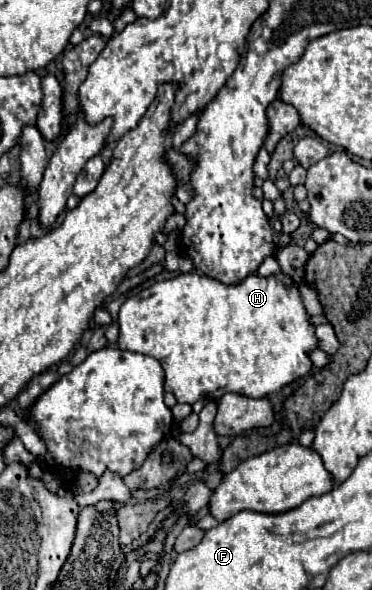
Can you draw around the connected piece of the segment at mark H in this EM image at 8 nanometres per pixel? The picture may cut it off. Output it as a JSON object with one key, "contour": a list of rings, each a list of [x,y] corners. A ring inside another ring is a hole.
{"contour":[[[194,271],[190,273],[180,273],[172,279],[164,279],[164,281],[158,281],[154,285],[150,285],[148,289],[144,289],[142,293],[130,297],[124,301],[124,305],[120,307],[120,317],[118,317],[118,325],[120,325],[120,341],[118,341],[118,347],[120,349],[128,349],[128,351],[136,351],[136,353],[142,353],[142,355],[150,355],[154,359],[160,361],[164,373],[166,373],[166,381],[164,381],[164,389],[166,391],[172,391],[178,399],[178,403],[196,403],[204,397],[218,397],[220,393],[246,393],[248,397],[266,397],[268,393],[274,393],[274,391],[280,391],[284,385],[304,377],[310,369],[312,369],[312,359],[310,359],[310,353],[314,349],[318,349],[318,337],[316,337],[316,325],[310,321],[310,315],[306,313],[306,307],[302,303],[302,297],[300,297],[300,291],[292,279],[292,275],[288,275],[288,281],[284,277],[276,277],[276,275],[270,275],[270,277],[260,277],[260,275],[248,275],[242,283],[236,283],[236,285],[224,285],[222,281],[214,279],[214,277],[208,277],[208,275],[198,275]]]}

